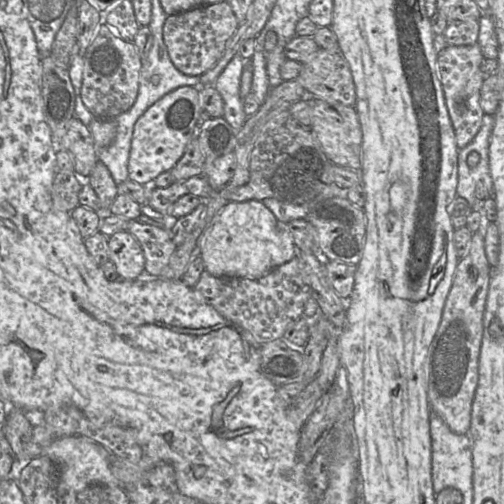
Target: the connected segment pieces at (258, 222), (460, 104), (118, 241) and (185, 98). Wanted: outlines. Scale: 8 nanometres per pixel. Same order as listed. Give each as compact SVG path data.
M249 200L227 202L215 214L203 238L200 257L205 270L215 277L258 279L297 255L287 223L277 220L261 201Z
M477 43L465 46L448 45L437 56L437 73L459 150L472 141L482 124L484 112L480 106L480 88L485 78L480 66L483 59Z
M127 231L108 238L109 260L115 265L119 279L135 280L145 271L145 257L138 240Z
M191 86L179 87L149 107L136 121L133 129L128 179L143 186L151 186L158 175L171 171L194 135L195 124L202 112L199 91Z

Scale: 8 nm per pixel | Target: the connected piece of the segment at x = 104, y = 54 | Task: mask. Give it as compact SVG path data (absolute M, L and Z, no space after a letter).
M107 23L97 32L83 55L81 98L96 119L115 119L134 104L138 89L142 60L133 42L121 39Z

